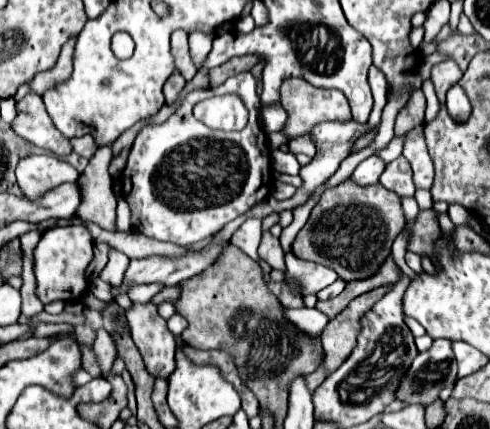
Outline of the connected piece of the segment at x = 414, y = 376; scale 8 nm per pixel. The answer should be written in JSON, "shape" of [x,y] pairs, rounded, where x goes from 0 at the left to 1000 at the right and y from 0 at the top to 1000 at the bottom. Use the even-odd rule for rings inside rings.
{"shape":[[[884,793],[871,821],[847,830],[835,872],[818,886],[810,932],[831,942],[876,946],[896,928],[896,909],[933,886],[933,844],[920,811],[920,793]]]}

